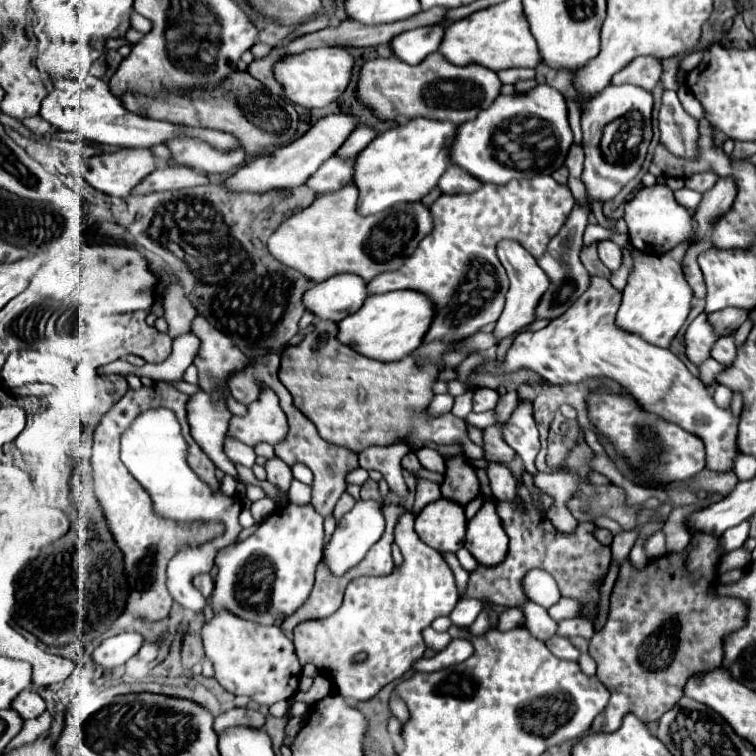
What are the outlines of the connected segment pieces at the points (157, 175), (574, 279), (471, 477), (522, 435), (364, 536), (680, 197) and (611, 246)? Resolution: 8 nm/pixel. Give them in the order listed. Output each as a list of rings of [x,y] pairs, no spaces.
[[[186,165],[176,167],[160,167],[154,173],[150,173],[138,187],[134,187],[134,195],[146,195],[150,191],[174,191],[174,189],[186,189],[196,185],[206,185],[208,175],[202,171],[196,171]]]
[[[576,205],[574,211],[570,213],[570,219],[566,221],[566,227],[562,227],[562,231],[550,241],[546,255],[542,255],[542,259],[538,259],[538,265],[550,275],[550,281],[552,281],[550,289],[546,291],[546,297],[542,297],[542,303],[538,305],[538,311],[536,311],[538,319],[556,319],[558,315],[562,315],[562,311],[566,311],[570,307],[570,303],[574,303],[574,299],[578,299],[578,295],[582,295],[588,289],[590,275],[584,269],[584,265],[580,263],[582,235],[588,225],[588,215],[590,215],[590,209],[582,211],[582,207]]]
[[[464,455],[446,459],[446,479],[440,485],[442,497],[456,501],[458,505],[466,507],[474,495],[478,495],[478,477],[474,473],[474,467],[470,467],[464,459]]]
[[[520,401],[516,405],[508,423],[504,423],[502,427],[502,439],[518,453],[518,457],[524,461],[526,471],[530,471],[534,476],[534,473],[537,473],[534,459],[538,455],[540,441],[538,441],[538,427],[534,421],[534,409],[530,401]]]
[[[362,499],[356,501],[356,505],[340,519],[330,543],[324,549],[324,561],[330,567],[330,571],[334,575],[342,575],[350,567],[358,565],[364,559],[364,555],[368,553],[368,549],[382,537],[384,525],[386,525],[386,521],[382,515],[382,503],[372,501],[372,499],[370,501],[362,501]]]
[[[686,187],[680,189],[680,191],[676,191],[674,195],[676,195],[676,201],[678,201],[682,207],[686,207],[688,211],[698,209],[698,205],[700,205],[700,201],[702,201],[702,193],[692,191],[692,189],[686,189]]]
[[[600,241],[598,243],[598,257],[600,261],[614,273],[620,269],[622,265],[622,253],[620,253],[620,247],[612,241]]]

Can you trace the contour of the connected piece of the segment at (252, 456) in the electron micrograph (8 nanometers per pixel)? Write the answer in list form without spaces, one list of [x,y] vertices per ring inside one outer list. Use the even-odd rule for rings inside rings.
[[[226,439],[224,441],[224,453],[230,457],[232,463],[240,463],[248,469],[252,469],[254,461],[256,461],[256,453],[252,447],[244,445],[244,443],[238,443],[234,439]]]

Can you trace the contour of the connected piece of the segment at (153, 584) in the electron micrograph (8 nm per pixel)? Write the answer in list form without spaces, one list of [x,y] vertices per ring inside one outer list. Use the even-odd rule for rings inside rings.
[[[156,381],[150,387],[140,389],[128,389],[126,395],[102,417],[94,431],[94,449],[92,449],[92,467],[94,467],[94,489],[96,497],[100,501],[100,507],[108,519],[108,527],[124,553],[124,567],[130,583],[130,599],[126,603],[126,613],[138,613],[142,619],[154,623],[168,615],[172,607],[172,597],[166,589],[166,565],[170,561],[170,541],[172,541],[172,557],[178,553],[184,545],[202,545],[212,541],[214,537],[222,535],[224,525],[218,521],[208,523],[178,523],[166,517],[160,517],[154,507],[150,495],[144,491],[144,487],[128,473],[124,463],[120,461],[120,435],[124,429],[146,409],[154,407],[170,407],[182,425],[182,435],[188,443],[188,463],[194,465],[194,473],[208,483],[212,491],[218,491],[220,481],[214,477],[214,463],[204,455],[204,451],[198,447],[198,443],[190,435],[190,427],[186,421],[186,403],[188,395],[180,393],[172,383]]]

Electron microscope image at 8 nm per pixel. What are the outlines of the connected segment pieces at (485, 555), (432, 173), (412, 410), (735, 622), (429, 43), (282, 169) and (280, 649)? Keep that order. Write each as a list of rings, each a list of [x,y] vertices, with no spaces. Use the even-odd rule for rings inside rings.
[[[484,503],[476,517],[468,523],[466,549],[484,567],[494,567],[504,561],[508,549],[508,535],[498,521],[494,503]]]
[[[416,117],[404,125],[388,129],[378,135],[364,151],[358,153],[354,165],[354,183],[360,191],[358,211],[374,215],[400,201],[418,201],[432,187],[450,165],[450,147],[458,125],[450,121],[434,121]]]
[[[314,319],[314,331],[298,345],[288,345],[282,351],[280,381],[294,397],[300,409],[318,429],[320,437],[332,445],[348,447],[360,453],[374,445],[406,443],[410,451],[418,451],[428,443],[460,445],[462,453],[470,459],[482,459],[482,447],[468,439],[464,419],[444,413],[430,415],[426,407],[434,399],[434,383],[444,369],[442,355],[452,351],[456,343],[430,341],[422,343],[416,351],[400,361],[384,363],[356,353],[352,347],[336,339],[338,323],[328,319]]]
[[[696,531],[682,553],[666,553],[662,559],[648,561],[642,569],[634,567],[628,559],[620,565],[620,575],[610,595],[610,613],[606,625],[594,633],[588,649],[590,657],[598,665],[596,675],[600,683],[610,691],[610,701],[604,713],[592,721],[590,729],[582,737],[598,731],[614,732],[620,729],[626,713],[634,713],[644,723],[658,721],[680,701],[684,685],[690,677],[720,667],[726,635],[740,631],[748,621],[748,607],[744,601],[710,593],[718,579],[720,557],[720,537]]]
[[[434,25],[434,27],[418,27],[412,31],[404,31],[402,35],[394,37],[390,41],[394,55],[400,57],[402,61],[410,65],[418,65],[424,61],[430,53],[438,51],[440,43],[444,37],[444,27]]]
[[[330,113],[322,119],[318,119],[300,139],[292,141],[286,147],[276,147],[270,153],[250,161],[248,165],[240,167],[232,177],[228,177],[224,181],[224,185],[238,193],[238,191],[254,191],[254,193],[262,193],[262,191],[270,191],[270,189],[278,189],[278,187],[298,187],[302,183],[308,181],[308,177],[330,157],[334,155],[342,143],[350,137],[350,133],[360,125],[360,119],[356,115],[350,113]]]
[[[218,613],[202,627],[206,659],[214,665],[214,679],[232,695],[246,695],[258,705],[274,705],[298,691],[302,665],[294,655],[292,641],[280,627],[258,627],[236,615]]]

